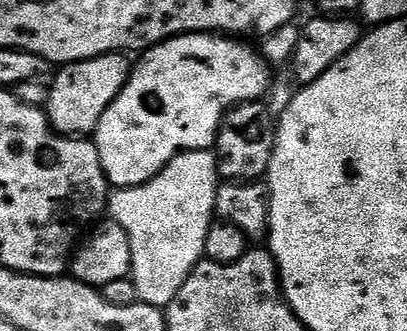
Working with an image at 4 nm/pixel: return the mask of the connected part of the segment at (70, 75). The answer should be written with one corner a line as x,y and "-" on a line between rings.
107,53
63,66
55,74
48,91
46,112
53,129
63,137
84,139
95,134
102,115
106,115
106,107
118,99
122,87
128,81
128,74
132,72
133,62
128,59
123,53

